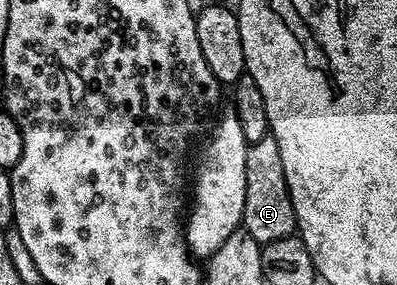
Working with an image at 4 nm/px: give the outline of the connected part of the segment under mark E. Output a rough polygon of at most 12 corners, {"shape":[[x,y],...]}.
{"shape":[[273,135],[245,154],[243,229],[262,246],[297,229]]}

